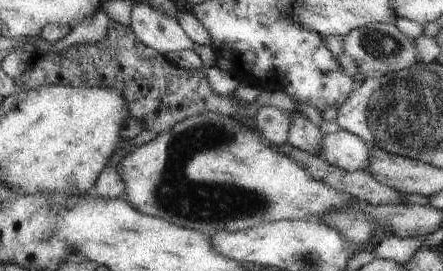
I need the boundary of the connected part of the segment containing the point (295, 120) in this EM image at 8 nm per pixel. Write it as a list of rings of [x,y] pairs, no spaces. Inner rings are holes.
[[[292,111],[292,124],[290,124],[289,140],[287,145],[300,148],[303,151],[318,155],[322,152],[322,138],[324,134],[320,132],[320,127],[314,124],[308,117]]]

